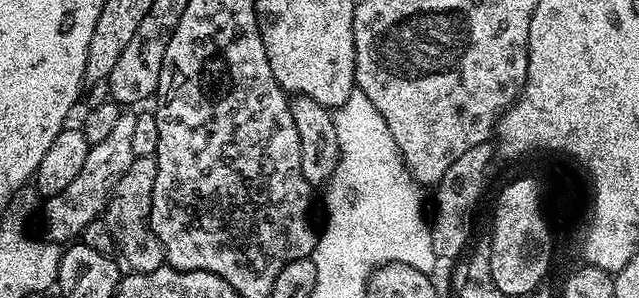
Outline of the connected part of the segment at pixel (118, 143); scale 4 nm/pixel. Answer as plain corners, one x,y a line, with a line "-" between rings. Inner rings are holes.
123,113
120,121
116,121
112,133
108,133
108,137
104,137
104,141
93,144
88,158
84,161
84,169
80,169
80,174
76,177
76,181
72,181
72,185
68,185
68,189
64,189
60,193
49,196
44,203
44,211
46,207
46,232
45,238
51,243
59,245
69,244
71,241
77,240
78,235
94,218
101,216
106,209
106,203
110,199
110,194
114,191
114,187
120,181
120,177
126,175
128,165
132,165
135,155
132,153
132,132
134,132
136,121
134,115

